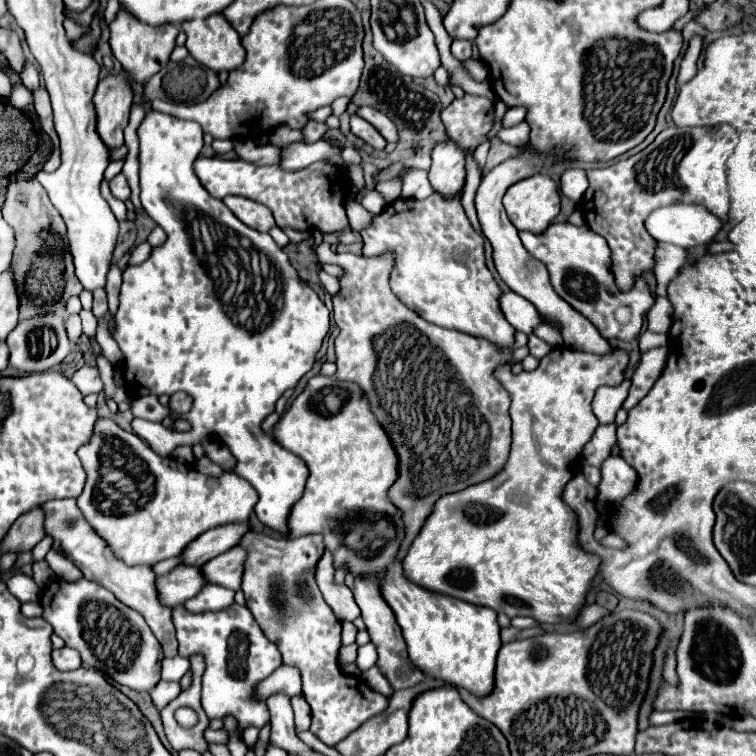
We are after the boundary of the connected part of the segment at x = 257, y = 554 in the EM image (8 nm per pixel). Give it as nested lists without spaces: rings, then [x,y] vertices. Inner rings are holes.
[[[249,530],[241,538],[239,546],[247,552],[243,572],[243,594],[247,608],[251,610],[255,622],[261,626],[267,640],[277,644],[281,650],[283,664],[299,668],[303,680],[303,696],[311,706],[311,732],[327,746],[335,746],[361,724],[383,714],[387,710],[387,698],[371,690],[363,678],[341,672],[337,664],[341,624],[325,604],[315,584],[315,564],[325,550],[323,536],[307,534],[299,538],[277,540],[267,534]],[[277,582],[283,584],[283,610],[273,604],[271,588]]]

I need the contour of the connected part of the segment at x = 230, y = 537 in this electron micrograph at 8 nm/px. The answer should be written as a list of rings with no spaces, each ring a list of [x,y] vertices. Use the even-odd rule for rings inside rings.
[[[227,524],[217,526],[201,536],[197,536],[187,548],[179,554],[183,564],[187,566],[203,566],[207,560],[227,552],[239,542],[239,536],[243,536],[249,530],[249,524]]]

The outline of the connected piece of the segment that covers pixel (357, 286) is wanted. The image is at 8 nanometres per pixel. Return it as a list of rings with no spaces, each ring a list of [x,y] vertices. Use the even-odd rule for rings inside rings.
[[[323,241],[316,248],[316,255],[322,263],[337,264],[343,268],[343,276],[339,278],[341,288],[331,296],[335,324],[341,330],[335,338],[335,378],[355,382],[363,390],[371,412],[375,412],[375,418],[379,418],[379,424],[387,432],[399,460],[397,480],[387,494],[391,504],[403,512],[405,538],[397,552],[397,560],[403,560],[433,504],[443,494],[459,492],[471,484],[491,478],[507,460],[511,444],[511,418],[507,410],[511,398],[509,394],[501,394],[501,384],[493,378],[495,364],[501,364],[501,352],[487,340],[477,340],[475,336],[425,322],[419,318],[419,314],[401,304],[389,288],[389,276],[395,266],[395,256],[391,256],[391,252],[383,252],[373,258],[339,254]],[[461,382],[471,394],[461,394]]]

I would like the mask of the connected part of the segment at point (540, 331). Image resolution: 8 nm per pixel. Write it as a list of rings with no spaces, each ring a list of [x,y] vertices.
[[[541,323],[537,326],[533,331],[533,334],[546,341],[552,347],[563,345],[561,332],[547,323]]]

